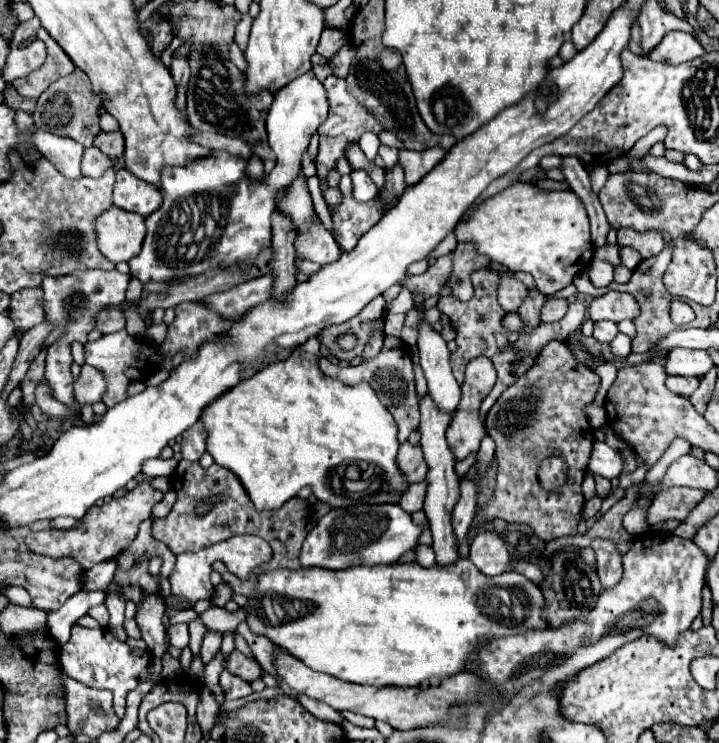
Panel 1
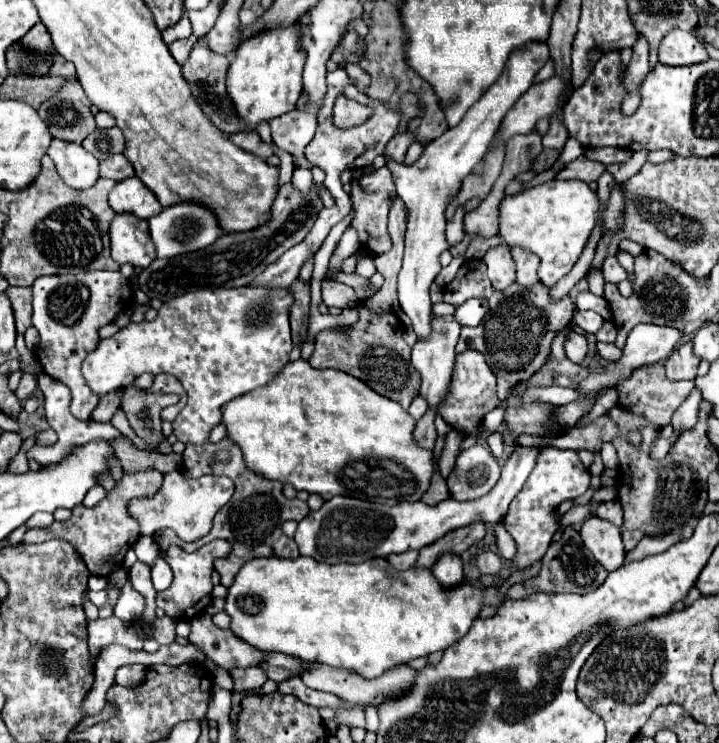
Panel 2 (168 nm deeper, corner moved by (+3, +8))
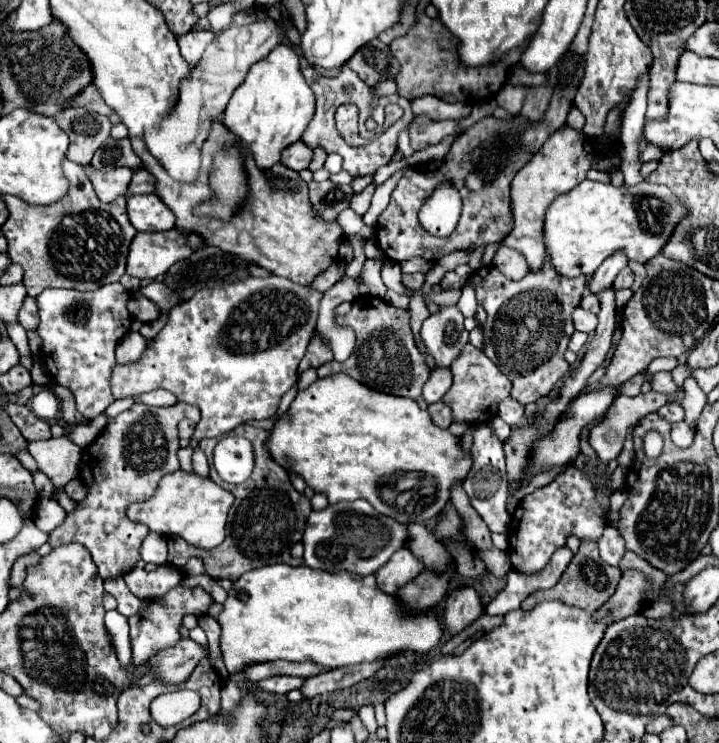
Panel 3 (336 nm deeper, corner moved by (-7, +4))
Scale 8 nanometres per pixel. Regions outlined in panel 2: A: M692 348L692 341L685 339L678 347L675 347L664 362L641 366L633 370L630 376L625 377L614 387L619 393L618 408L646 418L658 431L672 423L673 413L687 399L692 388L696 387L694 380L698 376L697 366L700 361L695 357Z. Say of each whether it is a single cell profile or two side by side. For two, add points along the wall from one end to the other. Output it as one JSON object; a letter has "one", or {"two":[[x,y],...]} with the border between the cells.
{"A":{"two":[[663,362],[668,379],[693,381]]}}

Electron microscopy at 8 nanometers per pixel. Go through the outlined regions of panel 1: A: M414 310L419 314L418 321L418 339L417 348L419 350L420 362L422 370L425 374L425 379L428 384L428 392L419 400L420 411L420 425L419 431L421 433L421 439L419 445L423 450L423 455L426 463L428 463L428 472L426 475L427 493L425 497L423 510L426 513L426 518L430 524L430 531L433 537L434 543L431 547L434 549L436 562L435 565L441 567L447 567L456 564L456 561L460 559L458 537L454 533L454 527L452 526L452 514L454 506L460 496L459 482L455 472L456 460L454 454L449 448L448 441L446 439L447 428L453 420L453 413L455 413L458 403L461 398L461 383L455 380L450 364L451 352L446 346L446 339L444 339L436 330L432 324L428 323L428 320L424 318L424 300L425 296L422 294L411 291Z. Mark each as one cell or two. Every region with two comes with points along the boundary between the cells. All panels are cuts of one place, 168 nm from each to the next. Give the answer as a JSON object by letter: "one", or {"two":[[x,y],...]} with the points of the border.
{"A":{"two":[[427,392],[444,411],[452,413]]}}

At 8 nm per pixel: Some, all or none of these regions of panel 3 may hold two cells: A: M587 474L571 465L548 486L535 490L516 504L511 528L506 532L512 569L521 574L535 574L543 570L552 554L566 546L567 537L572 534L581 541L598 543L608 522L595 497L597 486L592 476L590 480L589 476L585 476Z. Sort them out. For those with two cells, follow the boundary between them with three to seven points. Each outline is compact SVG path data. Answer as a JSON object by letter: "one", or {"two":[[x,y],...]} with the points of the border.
{"A":"one"}

